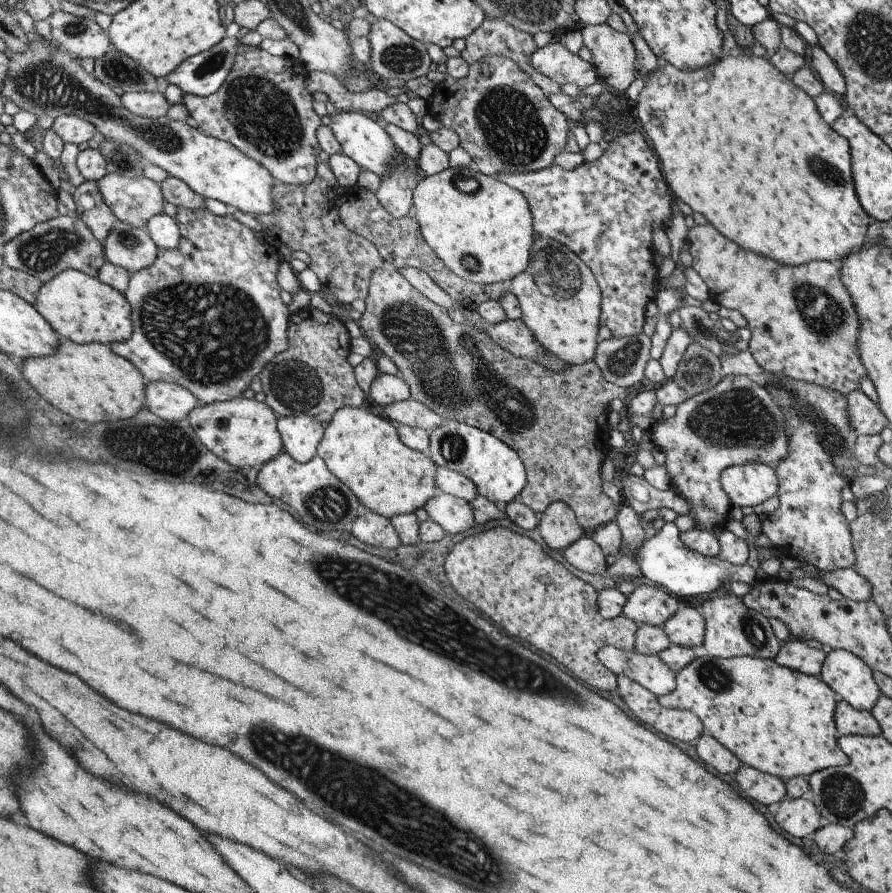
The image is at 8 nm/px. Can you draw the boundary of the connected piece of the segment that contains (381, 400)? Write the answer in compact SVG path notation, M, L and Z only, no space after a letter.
M380 372L372 381L370 396L372 403L384 407L396 401L409 399L411 392L402 375L389 375Z

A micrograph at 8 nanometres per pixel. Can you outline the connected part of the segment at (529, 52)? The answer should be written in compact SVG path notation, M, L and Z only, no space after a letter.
M485 17L482 24L479 24L478 28L475 28L474 32L471 32L470 36L465 38L465 43L466 47L461 52L461 57L469 65L474 64L477 60L488 55L504 55L506 58L509 58L518 64L524 72L531 75L531 79L547 94L548 97L561 92L561 85L551 78L544 76L531 65L531 56L536 52L536 49L538 49L534 43L534 39L532 39L532 35L519 28L513 27L503 18Z

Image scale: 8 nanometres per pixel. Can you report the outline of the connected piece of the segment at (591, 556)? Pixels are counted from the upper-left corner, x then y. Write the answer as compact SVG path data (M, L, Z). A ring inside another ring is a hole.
M580 537L565 548L562 554L572 566L582 572L601 575L604 571L610 570L604 551L593 538Z

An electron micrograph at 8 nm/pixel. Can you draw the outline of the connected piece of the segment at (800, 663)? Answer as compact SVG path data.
M790 637L782 643L774 659L780 666L818 677L825 658L826 654L822 649L808 646L805 641Z

